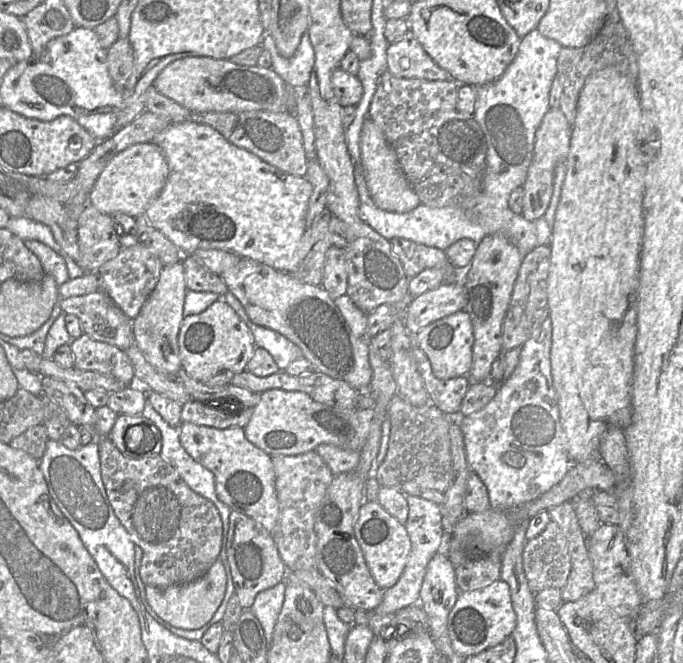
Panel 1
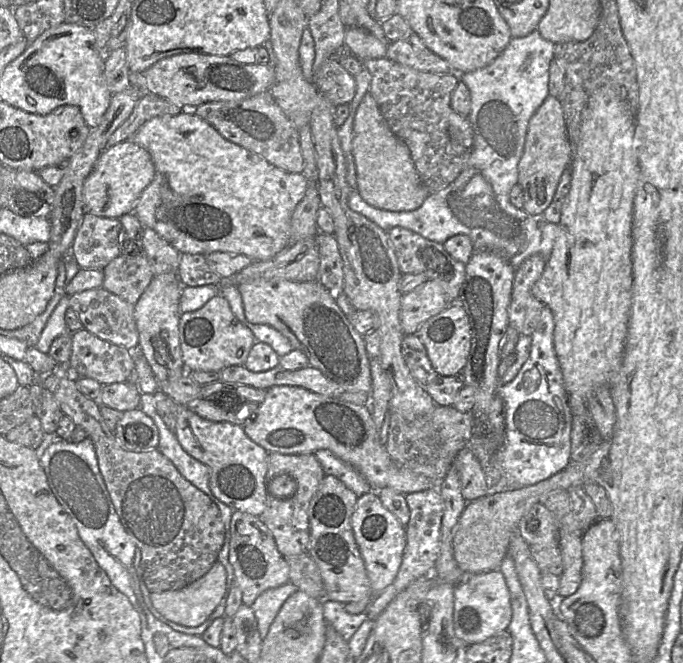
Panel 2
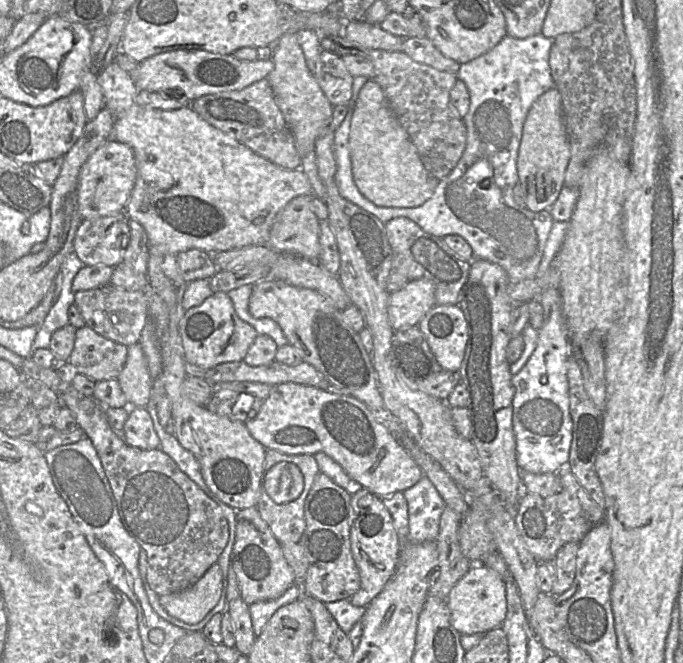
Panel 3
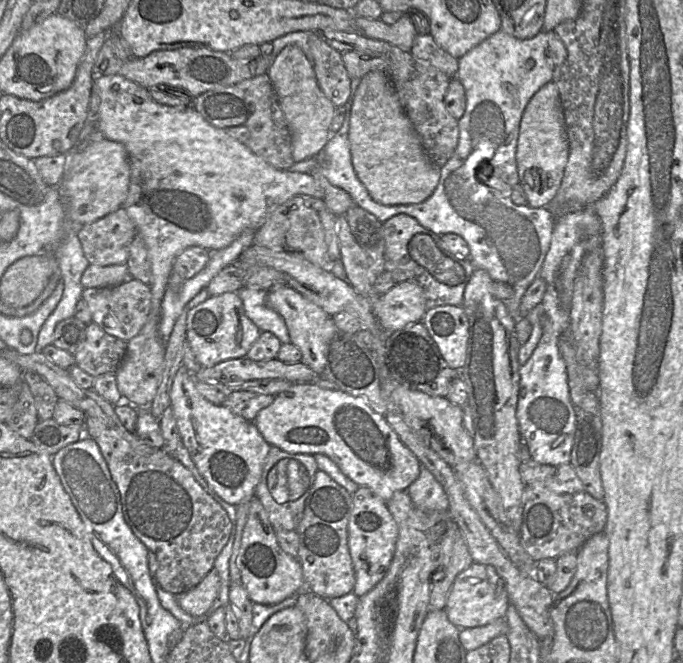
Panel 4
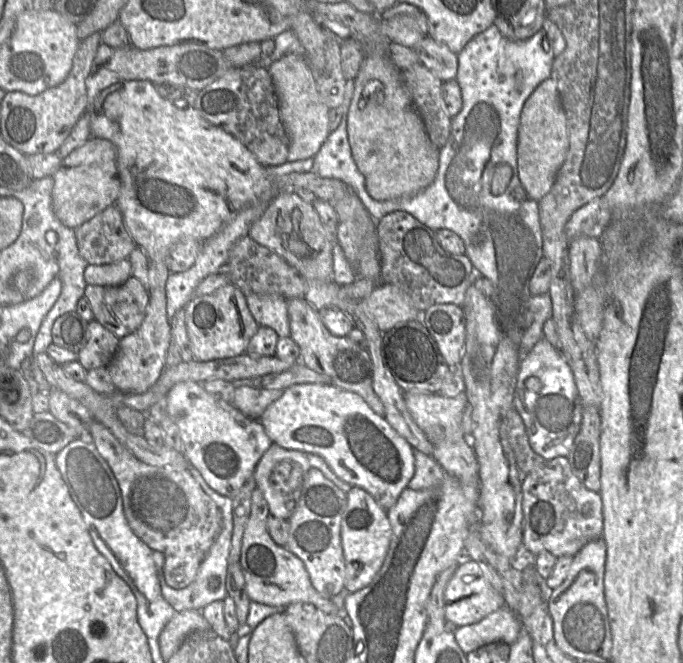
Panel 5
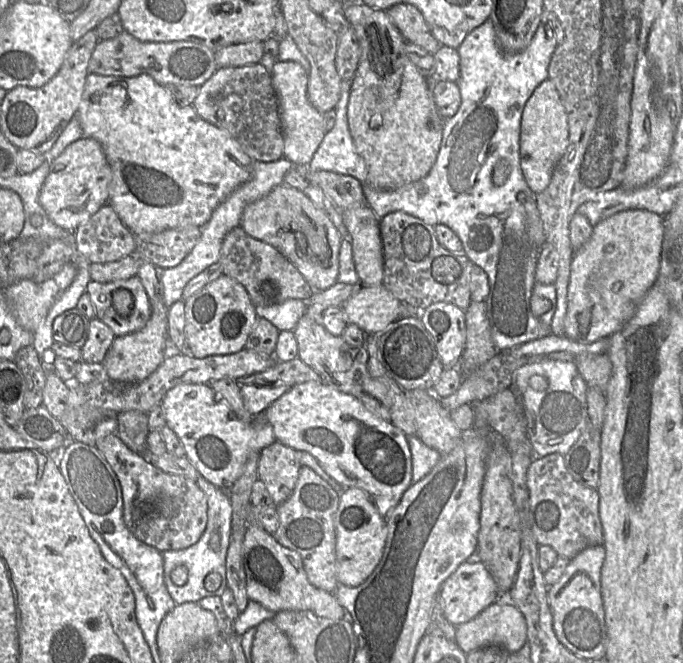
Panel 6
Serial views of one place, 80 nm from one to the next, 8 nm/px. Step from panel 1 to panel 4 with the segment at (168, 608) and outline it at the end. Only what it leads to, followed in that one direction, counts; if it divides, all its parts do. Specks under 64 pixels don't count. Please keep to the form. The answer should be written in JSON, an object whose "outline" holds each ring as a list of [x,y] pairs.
{"outline":[[[212,568],[196,586],[175,595],[178,605],[193,617],[203,616],[211,607],[220,591],[220,577]]]}

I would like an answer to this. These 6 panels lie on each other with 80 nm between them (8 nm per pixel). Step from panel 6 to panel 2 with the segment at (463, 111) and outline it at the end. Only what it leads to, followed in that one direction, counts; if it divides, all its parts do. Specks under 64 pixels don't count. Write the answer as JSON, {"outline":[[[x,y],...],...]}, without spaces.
{"outline":[[[534,30],[525,37],[512,38],[489,65],[459,74],[460,81],[466,84],[471,95],[471,110],[467,117],[474,132],[472,153],[462,172],[451,184],[439,192],[430,193],[423,204],[413,211],[394,212],[375,208],[365,202],[358,192],[352,132],[357,108],[371,84],[371,74],[364,68],[354,76],[356,93],[349,103],[348,118],[338,128],[350,187],[348,206],[386,232],[400,226],[440,244],[455,235],[466,235],[474,251],[496,253],[515,269],[527,258],[539,253],[545,225],[558,224],[560,221],[562,206],[570,191],[571,172],[565,168],[552,202],[539,215],[530,215],[516,208],[510,202],[510,192],[518,184],[518,164],[524,151],[529,120],[549,95],[549,68],[554,59],[554,48],[553,42]]]}

